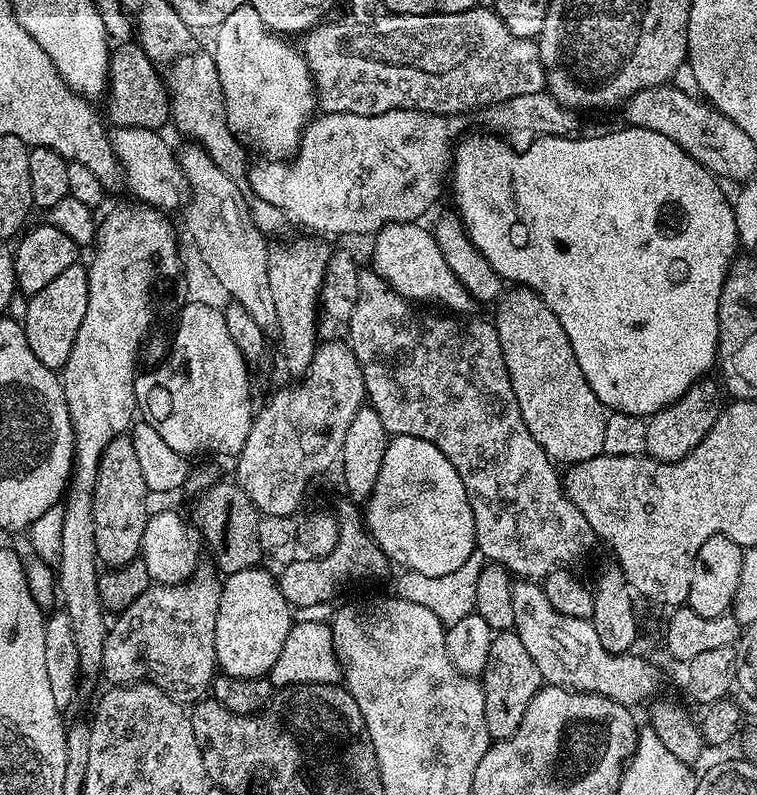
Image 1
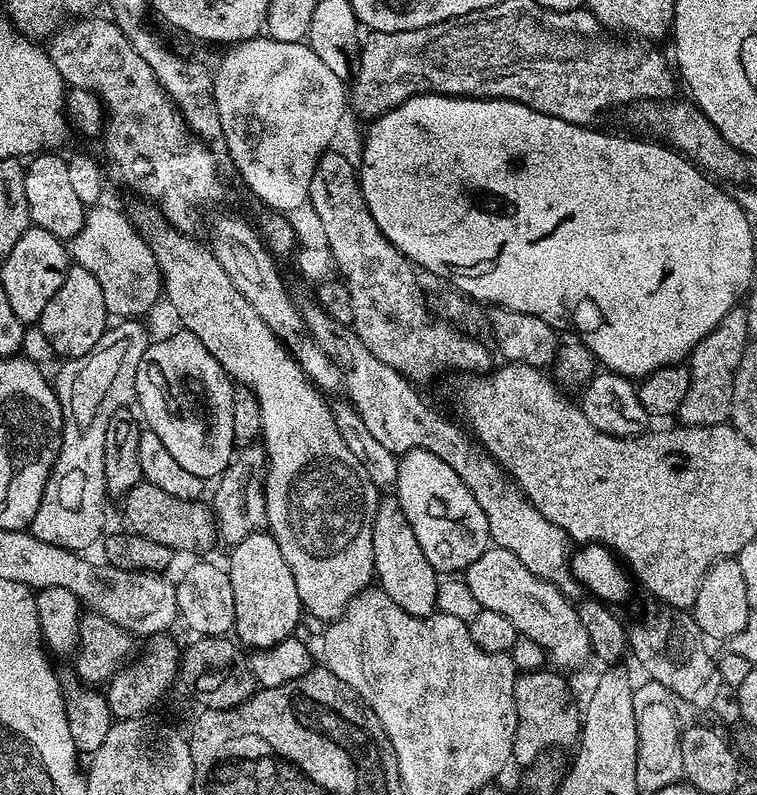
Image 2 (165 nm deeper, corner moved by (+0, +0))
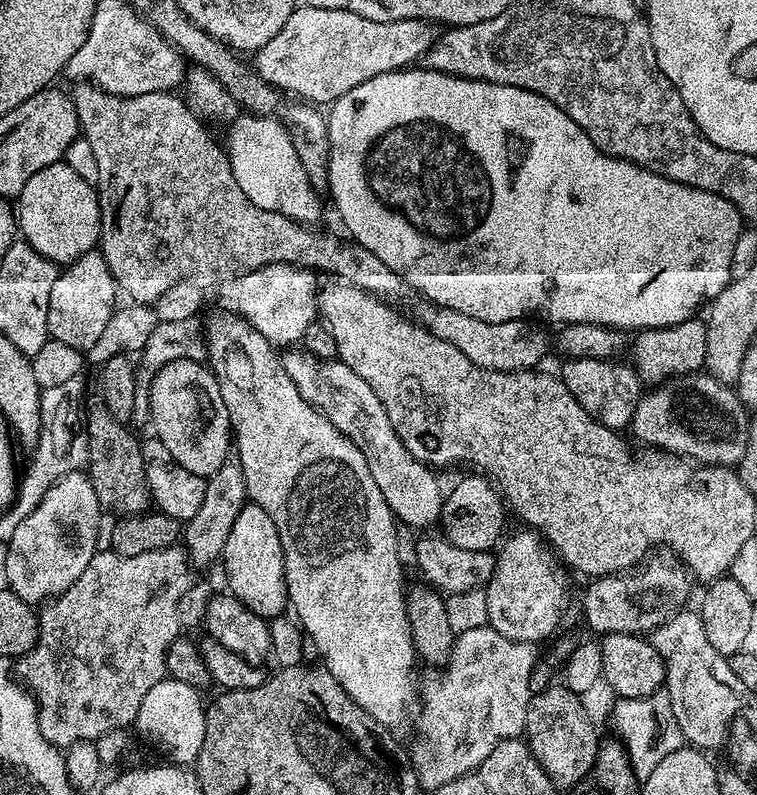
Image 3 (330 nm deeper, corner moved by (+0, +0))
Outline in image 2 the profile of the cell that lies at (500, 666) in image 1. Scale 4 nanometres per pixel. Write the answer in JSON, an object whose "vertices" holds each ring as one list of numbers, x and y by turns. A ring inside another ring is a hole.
{"vertices":[[521,671,514,686,516,729,512,743,512,760,524,764,523,766,537,763,551,748,571,749,580,739,581,705,576,705,576,700,572,697,567,682,560,677,563,675,559,671,546,671]]}

